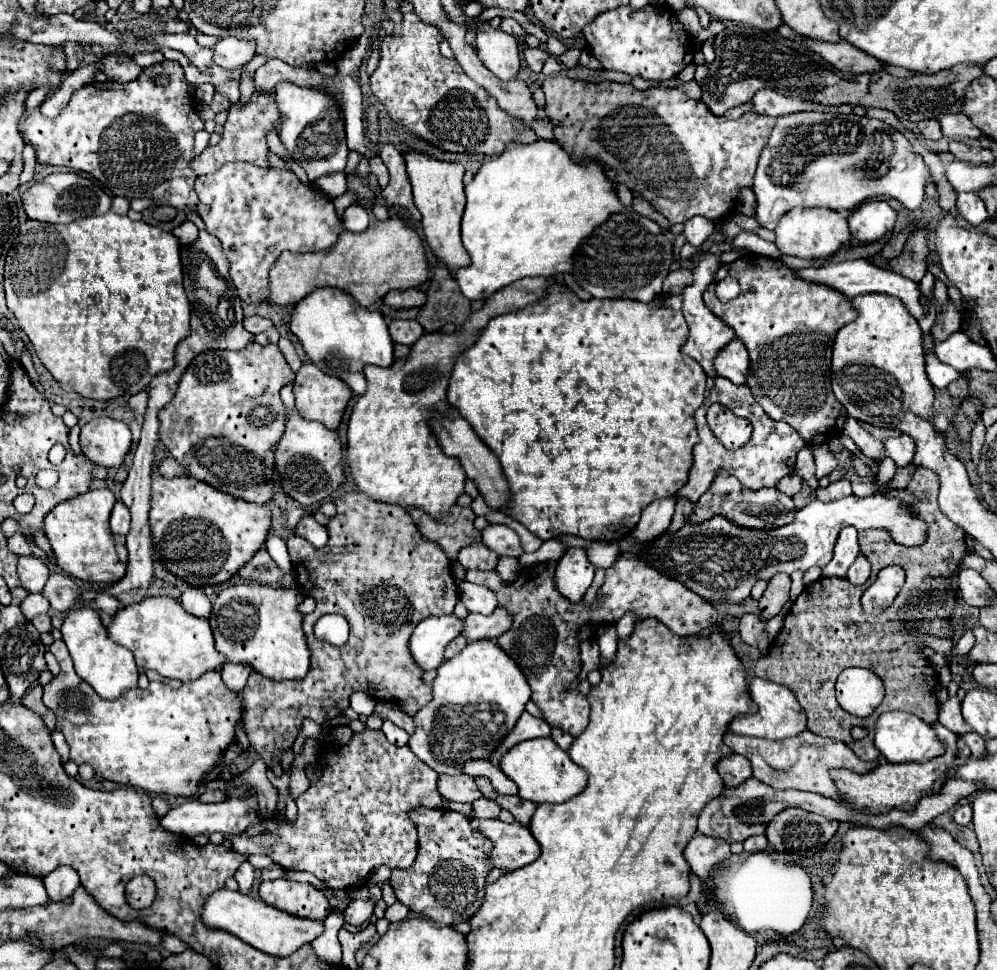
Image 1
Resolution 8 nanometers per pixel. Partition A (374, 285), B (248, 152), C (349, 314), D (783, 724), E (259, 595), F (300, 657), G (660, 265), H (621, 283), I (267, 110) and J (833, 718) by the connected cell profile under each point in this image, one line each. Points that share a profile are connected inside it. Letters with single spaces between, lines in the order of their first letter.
A
B I
C
D
E F
G H
J

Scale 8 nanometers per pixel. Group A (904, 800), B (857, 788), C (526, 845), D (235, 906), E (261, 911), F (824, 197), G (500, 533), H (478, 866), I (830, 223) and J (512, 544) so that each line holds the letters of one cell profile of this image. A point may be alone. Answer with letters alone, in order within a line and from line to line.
A B
C
D E
F
G J
H
I

